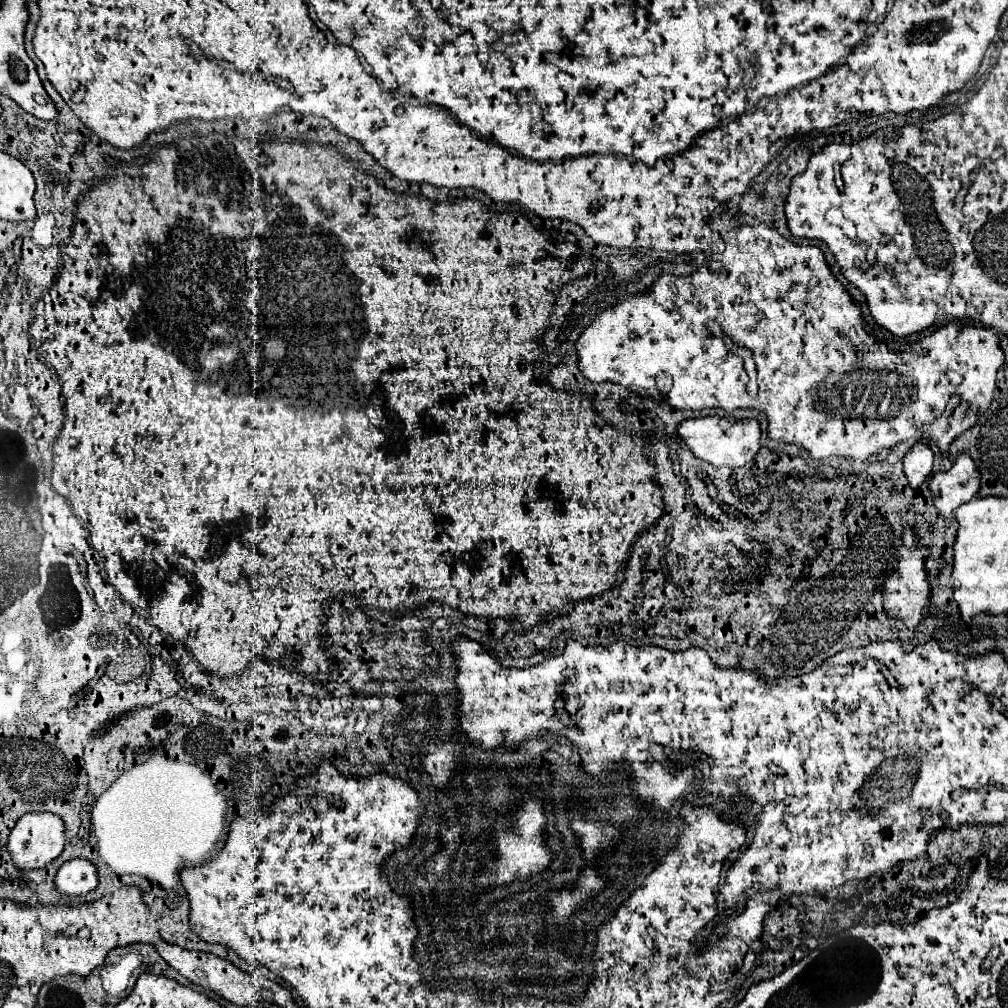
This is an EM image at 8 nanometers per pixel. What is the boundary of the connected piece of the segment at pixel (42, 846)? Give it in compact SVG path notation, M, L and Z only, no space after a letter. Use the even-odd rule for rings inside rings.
M24 814L10 832L6 846L18 868L44 868L64 852L64 832L66 826L56 814Z

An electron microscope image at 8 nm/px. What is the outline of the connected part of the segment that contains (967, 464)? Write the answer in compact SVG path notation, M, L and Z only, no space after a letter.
M960 454L954 466L946 472L936 472L930 480L930 490L934 492L934 502L944 518L952 518L954 510L978 496L980 472L968 454Z

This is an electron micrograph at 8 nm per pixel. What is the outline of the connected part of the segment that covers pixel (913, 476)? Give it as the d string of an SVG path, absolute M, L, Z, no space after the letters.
M916 442L912 450L904 456L904 474L912 488L918 488L930 476L932 464L934 452L930 450L930 446L924 442Z

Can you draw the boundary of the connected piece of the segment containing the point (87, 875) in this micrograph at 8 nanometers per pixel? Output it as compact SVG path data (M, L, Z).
M74 858L60 866L56 874L56 888L66 896L82 896L98 886L96 866L86 858Z

